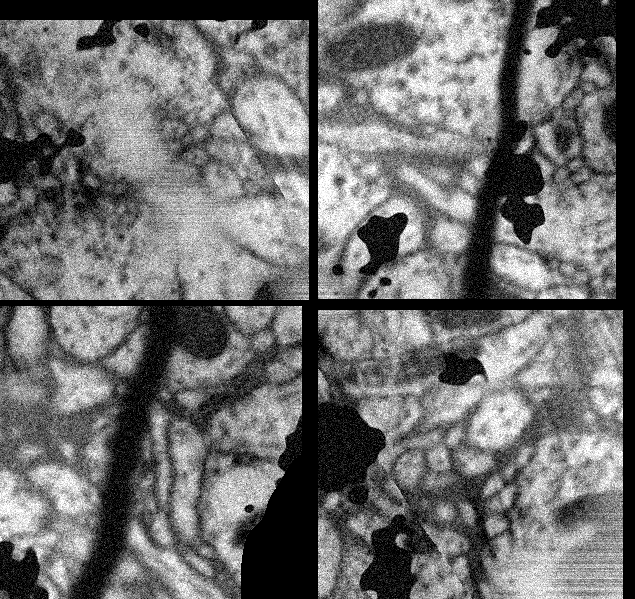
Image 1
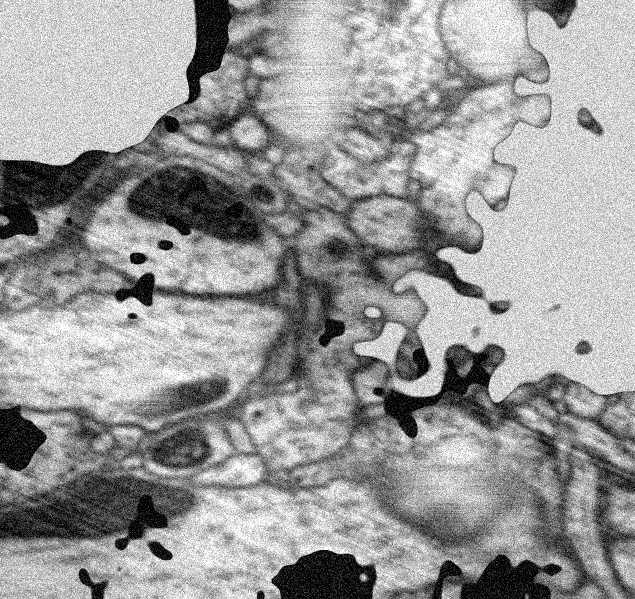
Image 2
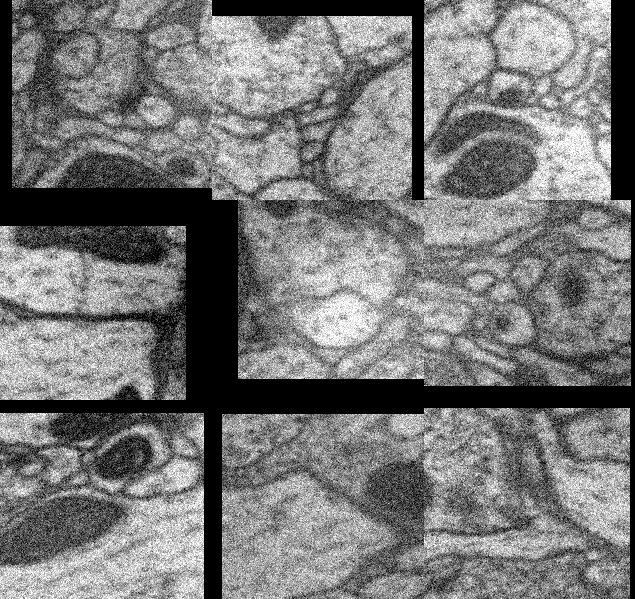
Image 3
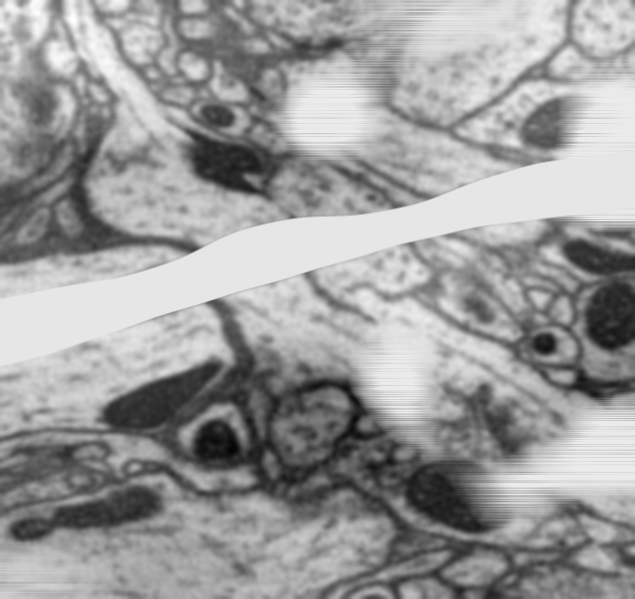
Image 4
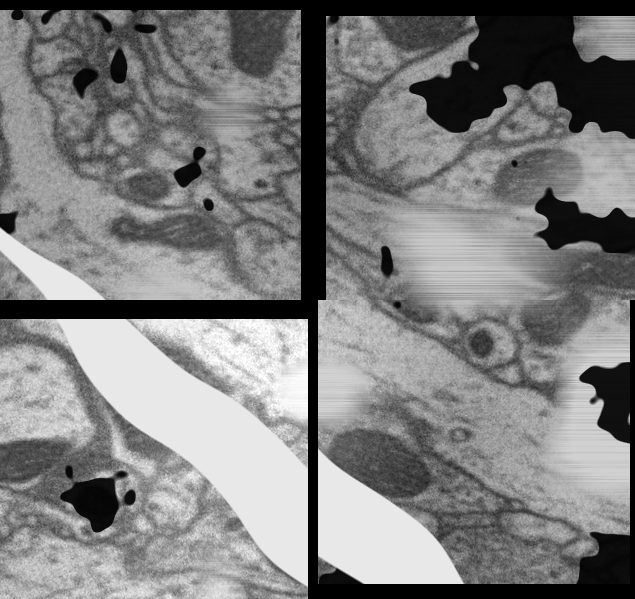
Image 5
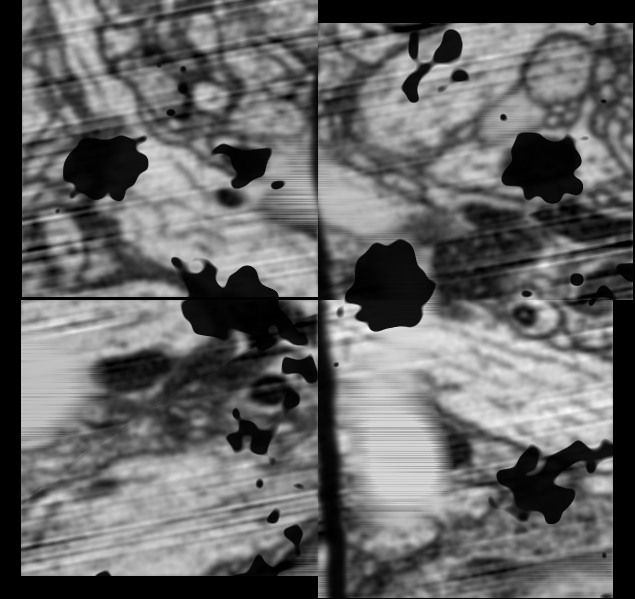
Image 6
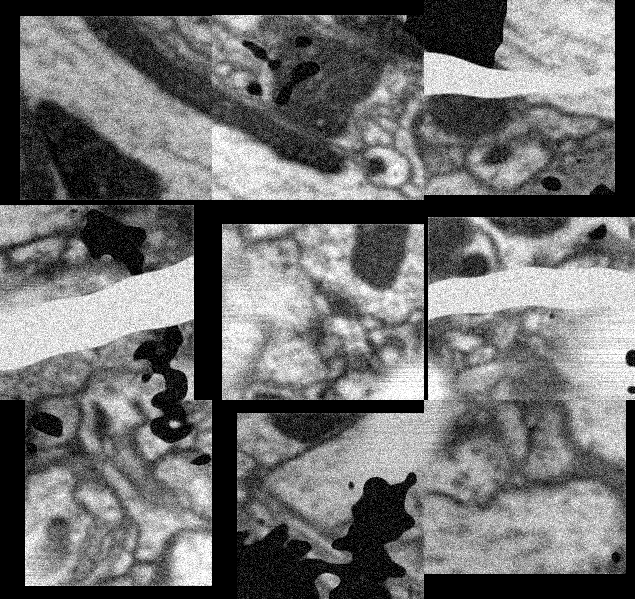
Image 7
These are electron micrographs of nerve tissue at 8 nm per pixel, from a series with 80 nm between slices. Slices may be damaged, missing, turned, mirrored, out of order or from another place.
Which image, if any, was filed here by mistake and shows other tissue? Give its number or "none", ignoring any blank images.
1

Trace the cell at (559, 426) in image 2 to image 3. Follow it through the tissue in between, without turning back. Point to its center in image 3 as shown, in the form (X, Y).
(565, 380)

